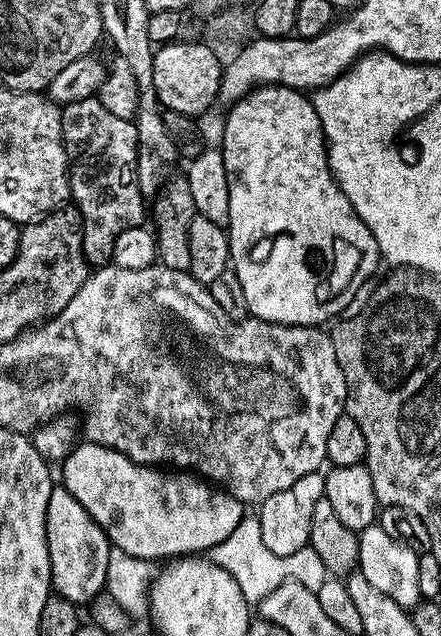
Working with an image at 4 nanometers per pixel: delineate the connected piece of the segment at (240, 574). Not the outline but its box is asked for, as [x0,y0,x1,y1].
[208,515,328,603]

